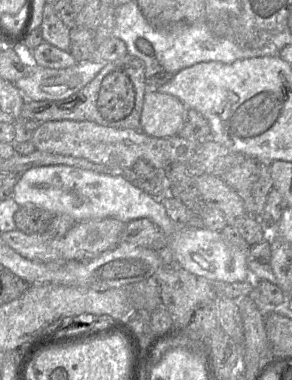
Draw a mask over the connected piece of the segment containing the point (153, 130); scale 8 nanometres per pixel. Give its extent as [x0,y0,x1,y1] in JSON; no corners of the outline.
[140,90,186,138]

